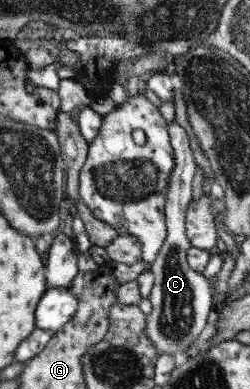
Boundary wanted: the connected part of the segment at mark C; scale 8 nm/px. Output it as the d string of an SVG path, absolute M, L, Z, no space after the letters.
M174 119L167 124L169 145L173 150L174 167L168 180L166 202L164 202L164 223L166 227L165 240L162 242L156 259L151 263L149 271L153 276L153 284L148 293L151 312L146 315L146 336L156 348L158 356L167 353L174 357L176 352L185 352L188 346L200 335L200 331L206 325L206 315L212 305L210 293L210 281L201 273L194 272L186 264L186 249L190 247L184 233L184 220L188 202L190 202L190 181L196 173L189 138L182 127L179 127Z

